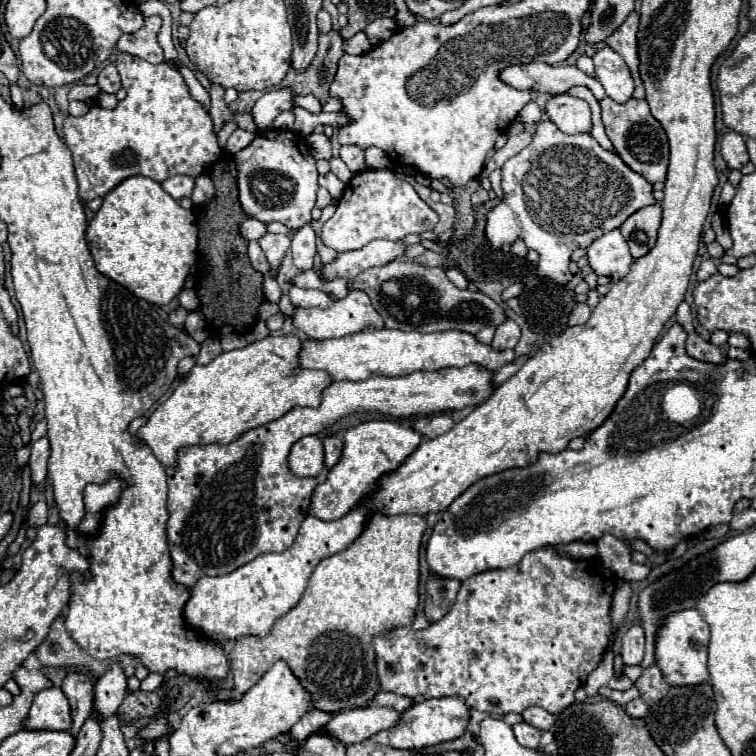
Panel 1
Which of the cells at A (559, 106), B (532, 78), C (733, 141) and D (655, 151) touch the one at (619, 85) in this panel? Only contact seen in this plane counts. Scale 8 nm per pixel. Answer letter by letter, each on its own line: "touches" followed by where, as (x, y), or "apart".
A: apart
B: touches (601, 85)
C: apart
D: touches (618, 102)

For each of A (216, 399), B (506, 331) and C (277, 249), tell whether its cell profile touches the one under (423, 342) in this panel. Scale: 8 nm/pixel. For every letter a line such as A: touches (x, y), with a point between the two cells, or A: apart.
A: touches (310, 369)
B: touches (500, 350)
C: apart

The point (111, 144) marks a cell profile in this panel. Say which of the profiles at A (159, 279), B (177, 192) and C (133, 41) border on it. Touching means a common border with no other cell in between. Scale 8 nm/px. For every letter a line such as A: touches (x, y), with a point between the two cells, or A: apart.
A: touches (132, 176)
B: touches (177, 174)
C: touches (140, 57)

